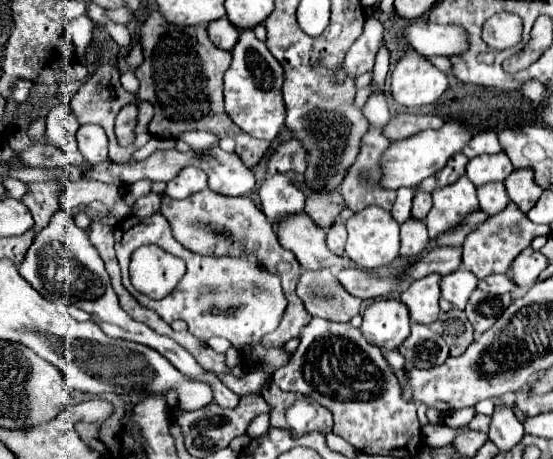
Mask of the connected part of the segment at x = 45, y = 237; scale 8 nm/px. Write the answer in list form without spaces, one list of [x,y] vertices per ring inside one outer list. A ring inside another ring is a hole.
[[[58,208],[58,212],[54,212],[54,216],[52,216],[50,224],[44,228],[44,232],[40,232],[36,236],[34,244],[30,246],[30,250],[26,254],[26,260],[20,264],[20,274],[46,300],[66,298],[70,304],[86,310],[92,316],[92,320],[110,338],[122,338],[122,340],[130,340],[130,342],[138,342],[138,344],[150,346],[156,352],[160,352],[182,374],[212,384],[212,388],[214,388],[214,402],[218,406],[224,406],[224,408],[236,408],[238,406],[238,396],[232,390],[228,390],[216,376],[206,374],[202,370],[202,366],[198,366],[198,362],[180,344],[176,344],[174,340],[170,340],[166,336],[158,336],[152,328],[146,328],[146,324],[140,324],[140,322],[132,320],[122,310],[122,306],[118,302],[118,294],[114,292],[114,288],[110,284],[110,276],[108,276],[108,272],[106,272],[100,256],[98,256],[98,250],[90,244],[86,232],[80,230],[74,224],[72,214],[66,212],[64,208]],[[84,266],[88,266],[90,270],[84,270]]]

